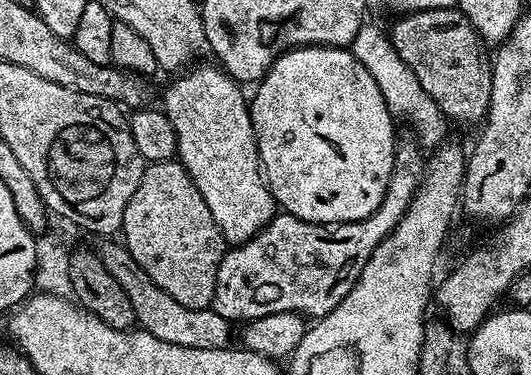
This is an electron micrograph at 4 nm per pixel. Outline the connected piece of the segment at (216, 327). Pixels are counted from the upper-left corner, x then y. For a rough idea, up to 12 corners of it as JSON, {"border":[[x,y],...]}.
{"border":[[123,244],[99,246],[139,328],[178,347],[227,349],[233,322],[182,307]]}

